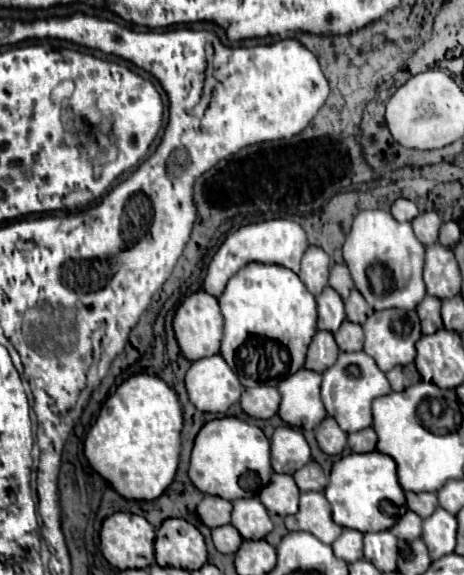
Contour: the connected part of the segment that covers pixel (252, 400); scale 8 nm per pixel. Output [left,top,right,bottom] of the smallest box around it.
[242,386,280,418]

